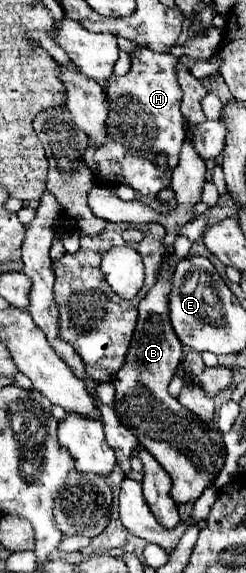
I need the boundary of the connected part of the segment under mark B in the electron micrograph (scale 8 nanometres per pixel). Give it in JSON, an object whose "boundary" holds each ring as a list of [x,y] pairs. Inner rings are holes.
{"boundary":[[[173,265],[169,267],[167,273],[159,273],[155,287],[139,303],[139,321],[125,357],[125,365],[113,377],[113,385],[115,385],[113,409],[119,421],[171,475],[173,501],[185,505],[201,497],[201,493],[213,483],[225,461],[225,445],[221,433],[215,429],[213,423],[201,423],[199,417],[193,417],[167,391],[167,385],[173,379],[183,357],[183,345],[173,333],[167,315],[167,295],[169,295],[171,275],[173,275]]]}

